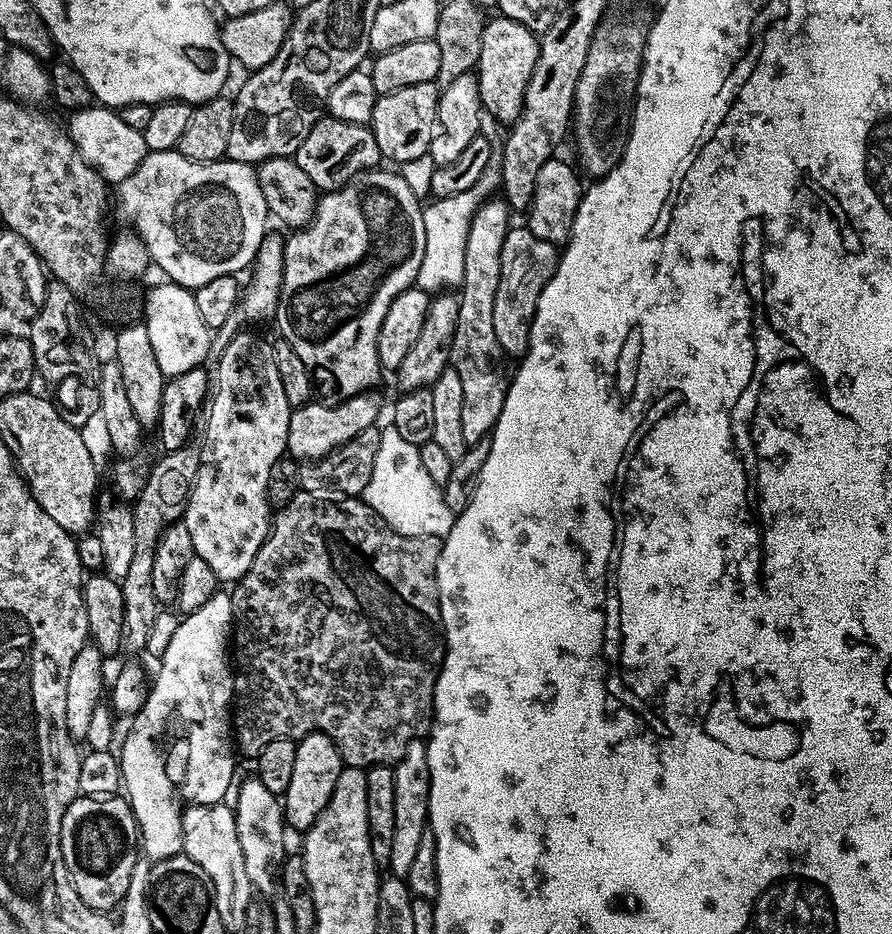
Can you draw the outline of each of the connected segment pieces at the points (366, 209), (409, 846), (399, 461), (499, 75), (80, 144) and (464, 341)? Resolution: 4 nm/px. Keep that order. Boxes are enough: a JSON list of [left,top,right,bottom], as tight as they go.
[[274,170,426,402],[387,739,430,878],[362,426,456,536],[478,14,540,126],[66,106,149,186],[450,198,514,446]]

